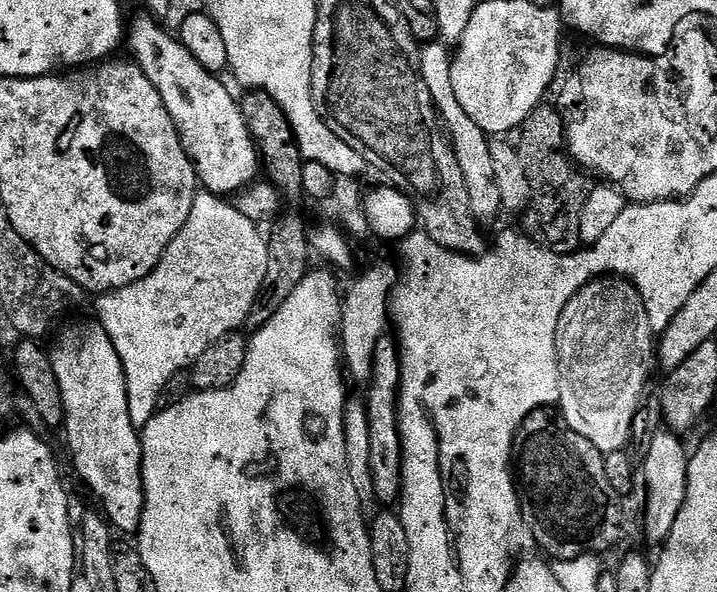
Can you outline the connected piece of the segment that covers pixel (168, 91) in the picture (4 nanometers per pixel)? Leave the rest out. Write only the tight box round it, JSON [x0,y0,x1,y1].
[126,15,258,198]

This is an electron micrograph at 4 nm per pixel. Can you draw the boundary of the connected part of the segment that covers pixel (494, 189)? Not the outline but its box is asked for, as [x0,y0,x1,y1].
[418,41,502,226]

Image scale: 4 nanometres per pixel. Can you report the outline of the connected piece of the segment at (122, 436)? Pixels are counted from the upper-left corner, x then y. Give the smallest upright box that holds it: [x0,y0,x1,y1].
[50,322,144,533]

